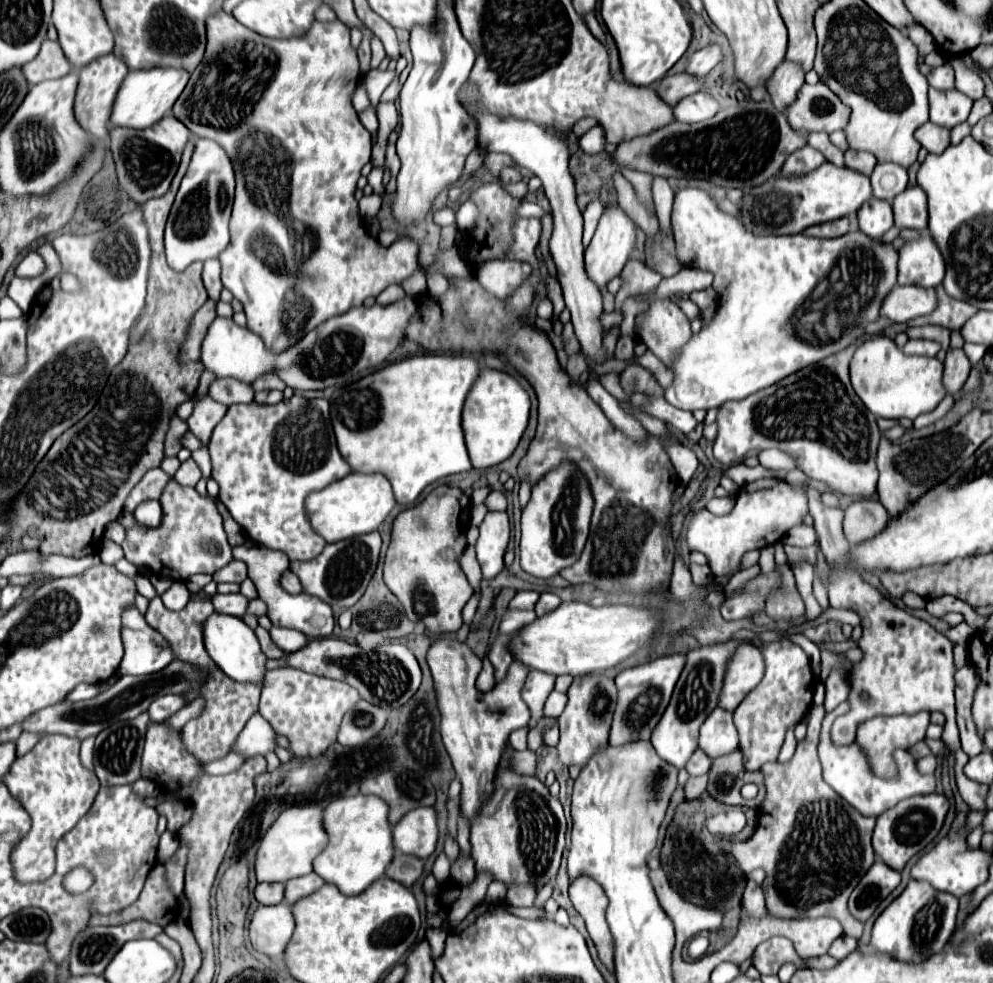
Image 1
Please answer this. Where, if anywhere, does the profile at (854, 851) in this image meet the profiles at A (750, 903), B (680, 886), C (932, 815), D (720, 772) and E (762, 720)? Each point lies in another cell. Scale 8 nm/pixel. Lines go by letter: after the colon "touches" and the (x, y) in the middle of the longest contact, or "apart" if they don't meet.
A: touches (764, 896)
B: touches (732, 856)
C: touches (871, 838)
D: touches (765, 788)
E: touches (768, 762)

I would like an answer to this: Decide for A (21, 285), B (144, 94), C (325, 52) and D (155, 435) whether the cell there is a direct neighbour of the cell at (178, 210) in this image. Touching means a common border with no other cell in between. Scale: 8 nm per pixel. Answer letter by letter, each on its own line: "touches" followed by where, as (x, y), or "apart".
A: apart
B: apart
C: touches (235, 184)
D: touches (169, 214)

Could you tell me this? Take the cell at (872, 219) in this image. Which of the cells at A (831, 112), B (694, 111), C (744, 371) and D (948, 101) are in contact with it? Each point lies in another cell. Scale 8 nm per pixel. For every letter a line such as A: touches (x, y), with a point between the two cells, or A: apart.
A: apart
B: apart
C: touches (866, 234)
D: apart

